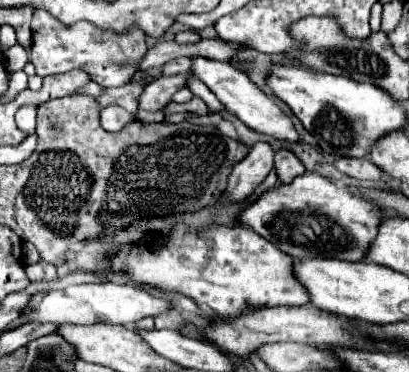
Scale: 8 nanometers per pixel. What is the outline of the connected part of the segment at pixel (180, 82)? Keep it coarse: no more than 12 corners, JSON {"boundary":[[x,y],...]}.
{"boundary":[[183,75],[159,77],[141,93],[141,109],[157,111],[185,87]]}

